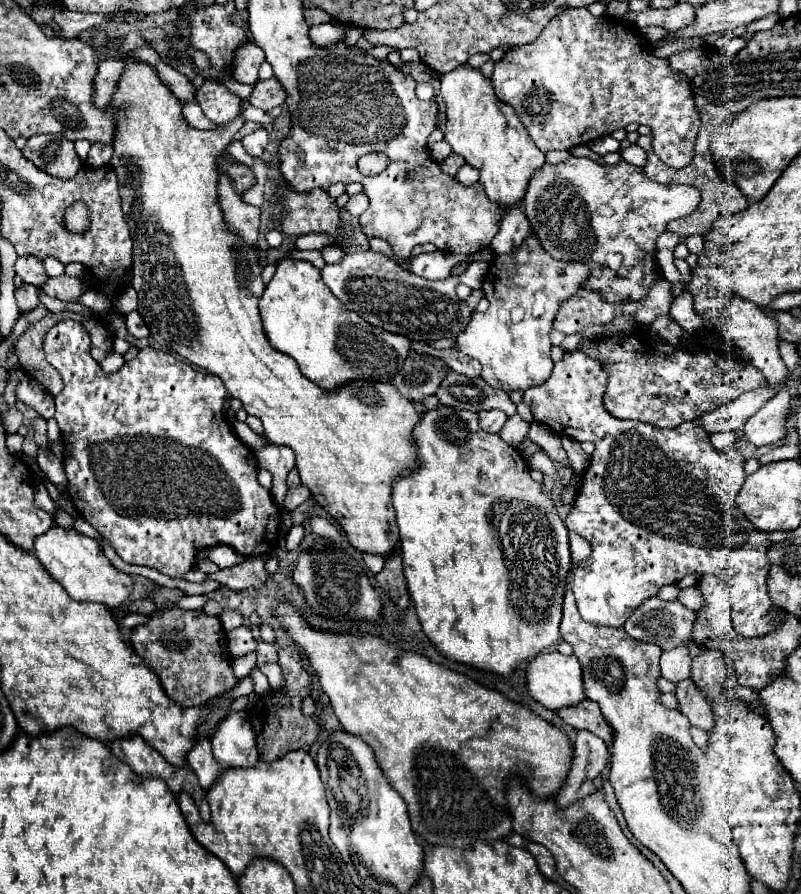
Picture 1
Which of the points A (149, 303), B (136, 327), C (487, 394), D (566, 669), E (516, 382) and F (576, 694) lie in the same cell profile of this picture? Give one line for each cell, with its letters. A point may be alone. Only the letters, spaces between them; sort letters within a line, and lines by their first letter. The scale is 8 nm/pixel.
A
B
C
D F
E

